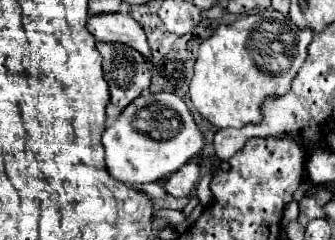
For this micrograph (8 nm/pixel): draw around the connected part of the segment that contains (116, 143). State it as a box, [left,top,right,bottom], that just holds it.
[102,90,204,186]

